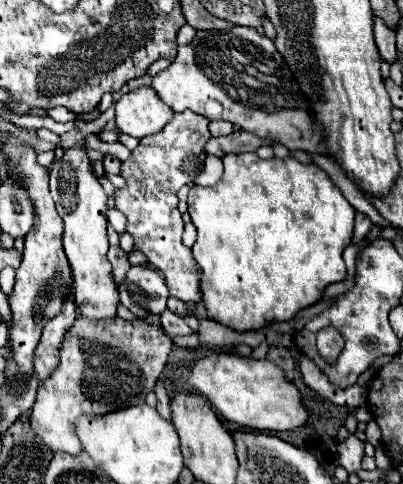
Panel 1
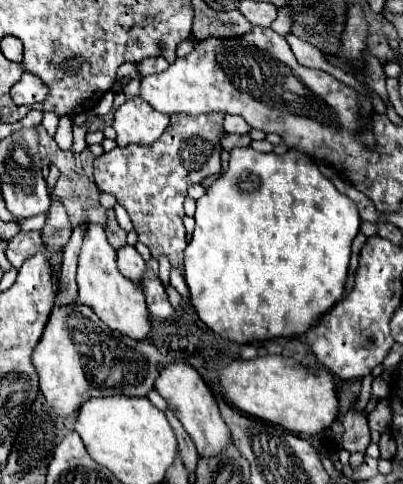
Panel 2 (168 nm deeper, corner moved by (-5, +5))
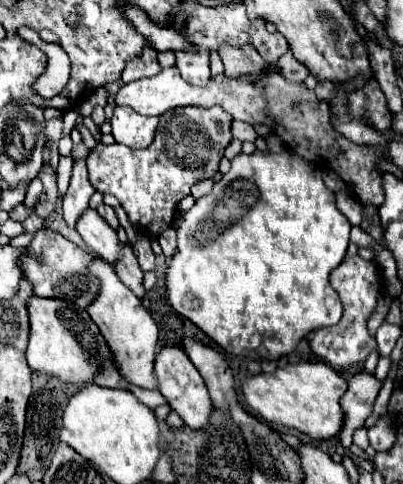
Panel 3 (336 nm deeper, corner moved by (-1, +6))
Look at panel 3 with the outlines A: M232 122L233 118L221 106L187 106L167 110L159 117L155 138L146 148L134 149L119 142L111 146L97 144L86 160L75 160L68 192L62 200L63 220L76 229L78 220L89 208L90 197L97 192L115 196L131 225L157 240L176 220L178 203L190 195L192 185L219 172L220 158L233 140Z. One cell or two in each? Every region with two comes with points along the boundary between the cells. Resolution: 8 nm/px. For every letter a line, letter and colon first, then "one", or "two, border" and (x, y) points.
A: two, border (85, 160), (89, 183), (97, 191)

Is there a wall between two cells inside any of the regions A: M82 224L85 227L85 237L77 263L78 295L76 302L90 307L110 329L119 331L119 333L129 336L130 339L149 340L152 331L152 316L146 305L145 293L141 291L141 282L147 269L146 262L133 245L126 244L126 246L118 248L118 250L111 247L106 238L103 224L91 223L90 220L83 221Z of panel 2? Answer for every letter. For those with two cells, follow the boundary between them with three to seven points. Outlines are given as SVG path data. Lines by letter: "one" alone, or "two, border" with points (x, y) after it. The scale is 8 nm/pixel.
A: two, border (117, 250), (115, 252), (117, 268), (136, 285), (140, 286)

